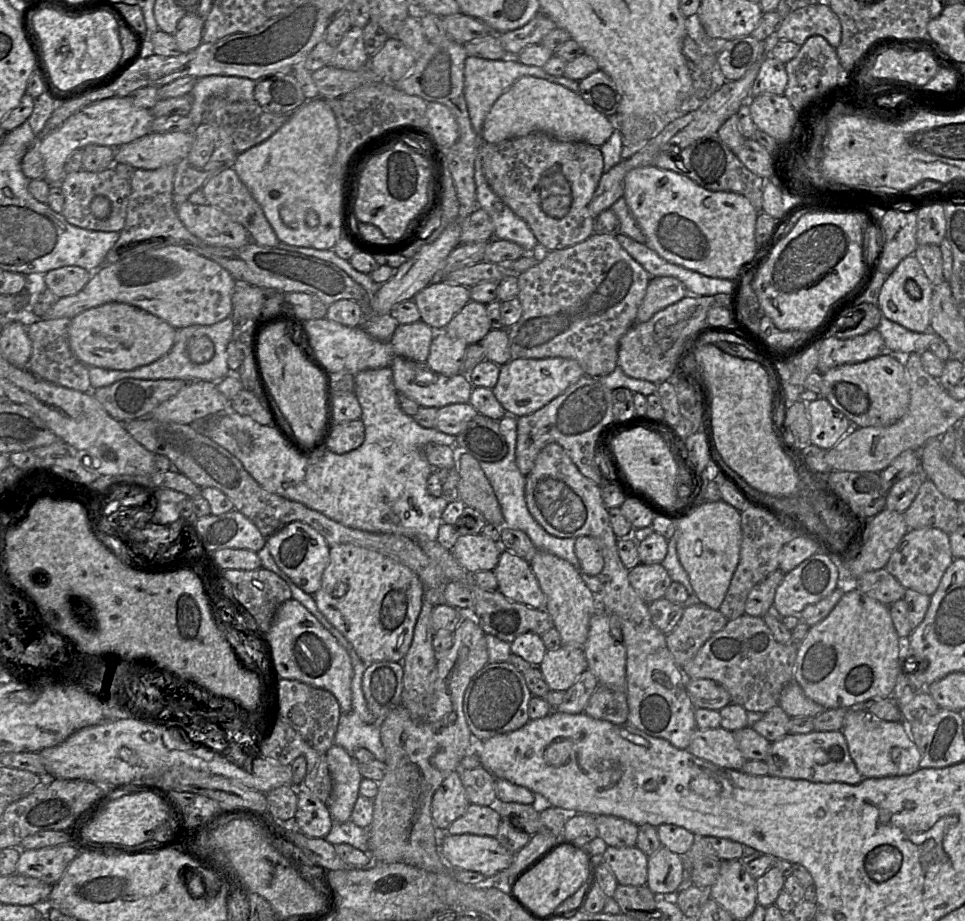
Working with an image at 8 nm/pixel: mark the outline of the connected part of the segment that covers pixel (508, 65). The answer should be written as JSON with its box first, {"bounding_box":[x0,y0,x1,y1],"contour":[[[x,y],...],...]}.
{"bounding_box":[464,56,579,137],"contour":[[[467,56],[464,62],[464,97],[468,109],[469,118],[474,131],[481,137],[481,130],[493,104],[497,99],[518,79],[524,76],[546,79],[549,82],[559,84],[572,92],[578,93],[579,81],[547,74],[542,67],[529,66],[520,63],[516,56],[508,56],[505,60],[487,60]]]}

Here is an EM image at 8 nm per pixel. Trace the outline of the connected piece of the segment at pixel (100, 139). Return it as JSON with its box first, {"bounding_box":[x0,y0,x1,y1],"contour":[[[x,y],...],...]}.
{"bounding_box":[37,97,155,184],"contour":[[[113,97],[97,101],[70,116],[58,129],[37,142],[37,149],[44,162],[44,179],[50,184],[58,184],[65,176],[65,164],[76,149],[84,149],[94,144],[118,148],[151,133],[155,117],[150,109],[131,104],[126,97]]]}

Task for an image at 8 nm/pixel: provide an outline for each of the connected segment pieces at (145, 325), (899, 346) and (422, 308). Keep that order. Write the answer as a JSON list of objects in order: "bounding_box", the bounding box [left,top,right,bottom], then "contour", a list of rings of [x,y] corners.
[{"bounding_box":[69,302,176,370],"contour":[[[111,302],[72,318],[69,344],[74,355],[88,367],[134,370],[167,354],[175,336],[176,329],[161,318],[129,304]]]},{"bounding_box":[877,315,936,357],"contour":[[[882,315],[877,327],[885,342],[885,350],[901,357],[929,349],[936,335],[933,331],[914,332]]]},{"bounding_box":[413,281,470,331],"contour":[[[444,281],[432,282],[413,298],[421,320],[434,331],[443,330],[451,319],[469,302],[470,288],[450,285]]]}]

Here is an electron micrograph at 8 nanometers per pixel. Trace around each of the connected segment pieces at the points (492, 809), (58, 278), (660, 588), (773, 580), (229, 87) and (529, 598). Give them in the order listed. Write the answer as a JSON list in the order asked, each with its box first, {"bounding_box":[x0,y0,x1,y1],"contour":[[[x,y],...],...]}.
[{"bounding_box":[446,804,501,837],"contour":[[[469,804],[465,813],[451,823],[446,833],[451,835],[475,834],[495,837],[501,816],[495,806]]]},{"bounding_box":[38,266,92,298],"contour":[[[64,266],[40,276],[38,286],[50,290],[58,298],[72,296],[87,285],[92,273],[79,266]]]},{"bounding_box":[629,564,672,604],"contour":[[[638,564],[629,570],[629,581],[642,600],[650,604],[664,597],[672,583],[662,564]]]},{"bounding_box":[745,568,785,617],"contour":[[[779,568],[757,583],[749,592],[745,603],[745,614],[763,617],[773,605],[776,589],[785,573]]]},{"bounding_box":[187,76,256,128],"contour":[[[205,76],[198,78],[190,96],[192,108],[187,115],[194,128],[203,122],[205,103],[210,97],[222,97],[232,102],[254,100],[256,82],[252,79],[236,76]]]},{"bounding_box":[493,549,546,609],"contour":[[[503,549],[493,570],[500,591],[508,599],[531,608],[544,609],[546,597],[529,561]]]}]

